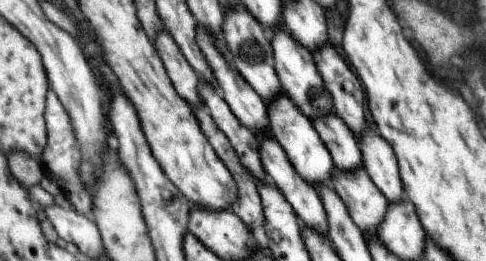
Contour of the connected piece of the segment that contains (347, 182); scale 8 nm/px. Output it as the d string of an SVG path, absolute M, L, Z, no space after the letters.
M333 167L329 185L345 201L352 220L365 235L365 240L378 237L376 227L384 216L388 201L373 185L368 173L363 168L346 172Z

